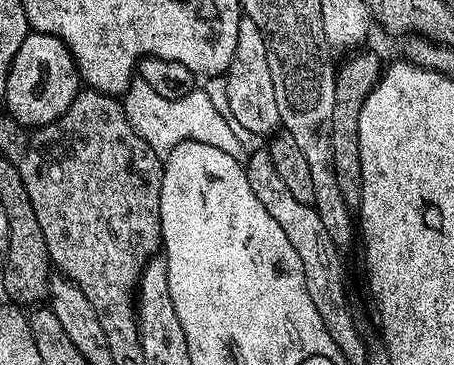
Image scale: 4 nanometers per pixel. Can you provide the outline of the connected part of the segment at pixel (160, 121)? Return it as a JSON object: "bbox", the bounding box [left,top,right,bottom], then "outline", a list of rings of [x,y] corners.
{"bbox":[120,77,248,163],"outline":[[[135,77],[120,101],[132,128],[145,142],[150,145],[152,152],[165,156],[176,148],[176,144],[199,142],[212,144],[212,148],[220,148],[220,152],[228,152],[236,161],[245,163],[248,149],[241,142],[239,131],[232,125],[231,119],[202,91],[195,90],[188,96],[180,96],[176,100],[168,100],[168,96],[159,96],[144,80]]]}

